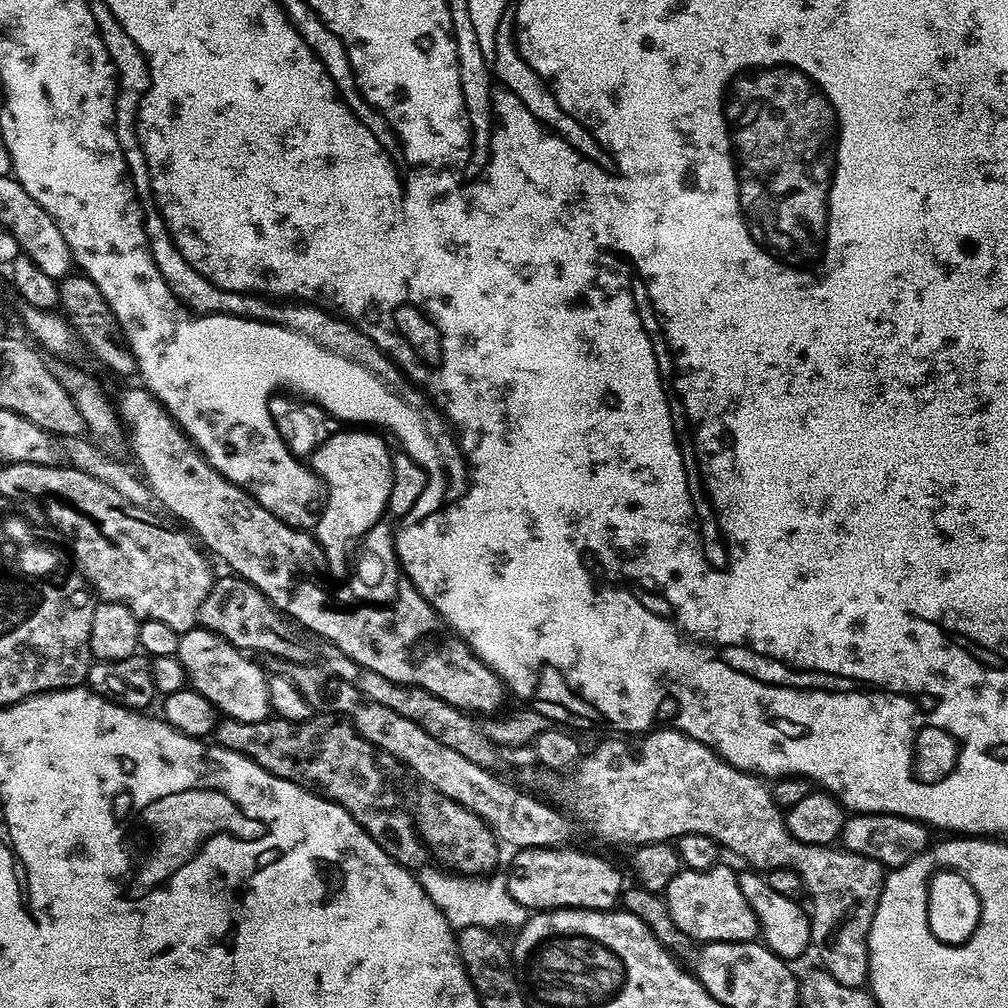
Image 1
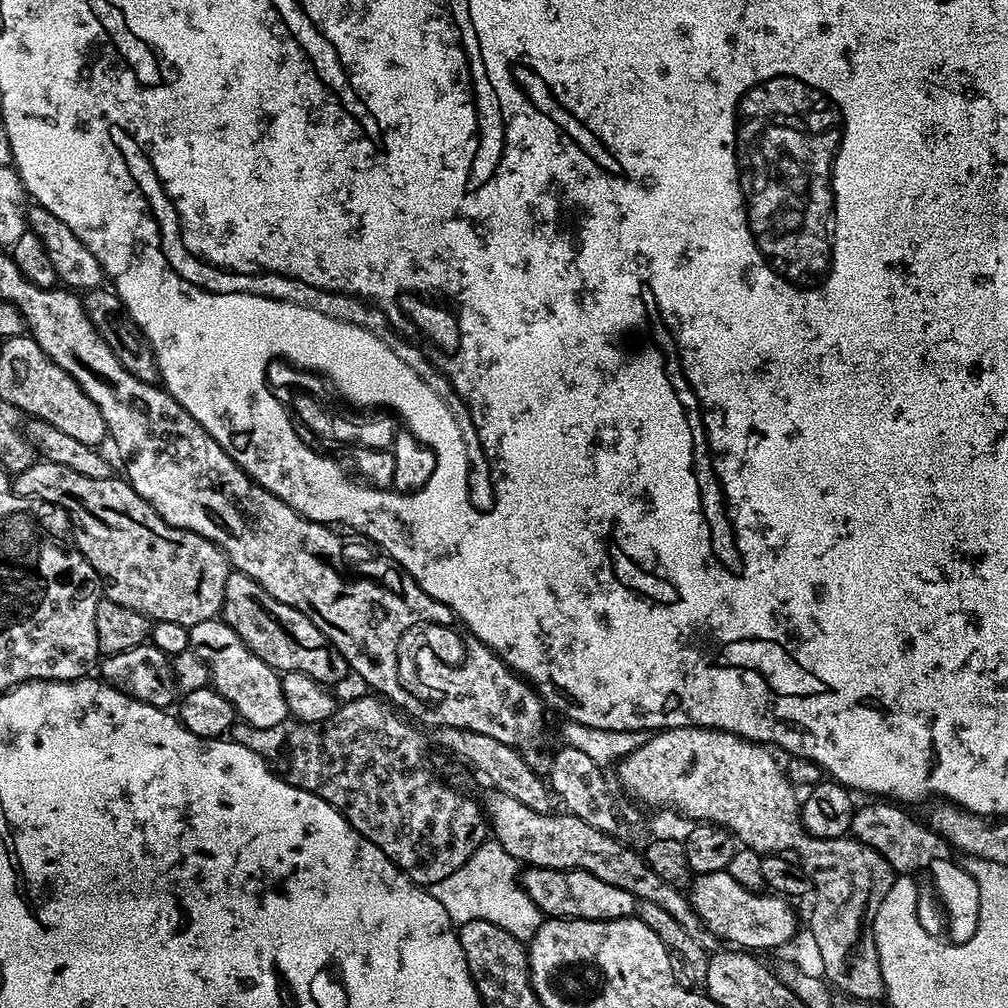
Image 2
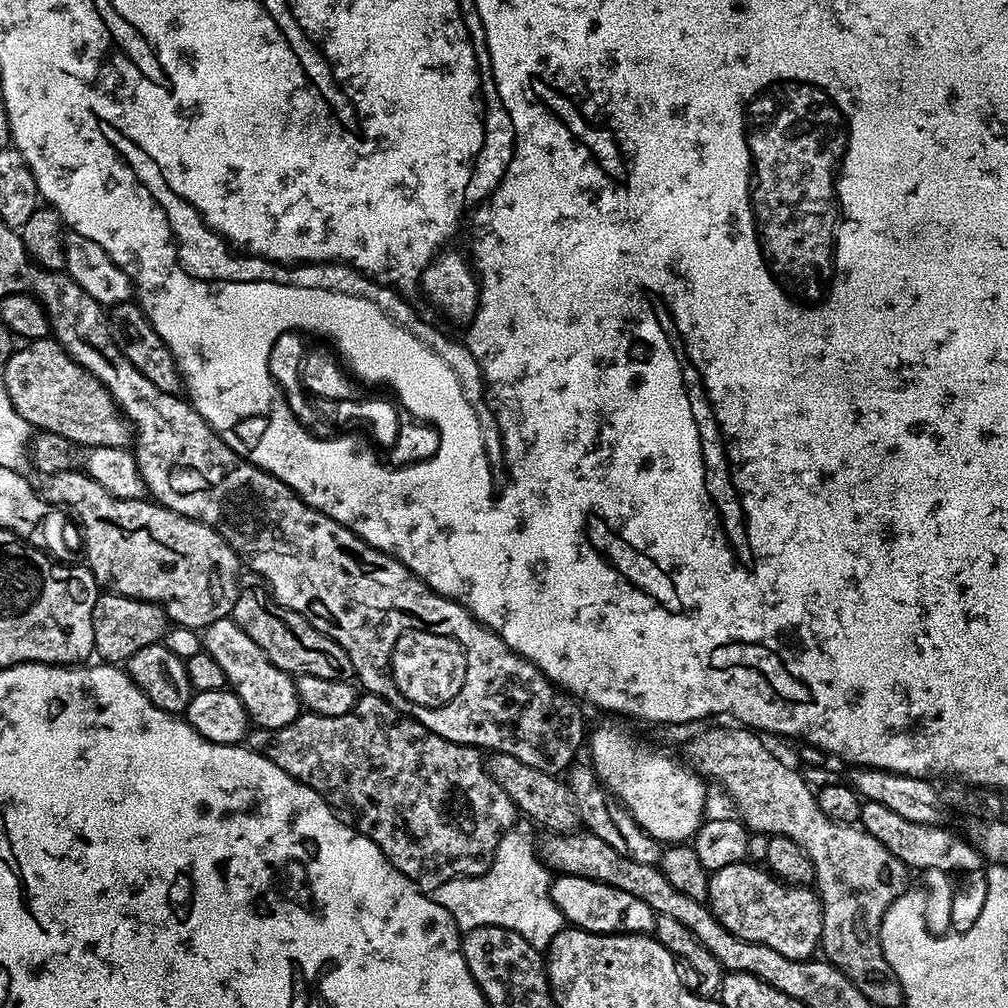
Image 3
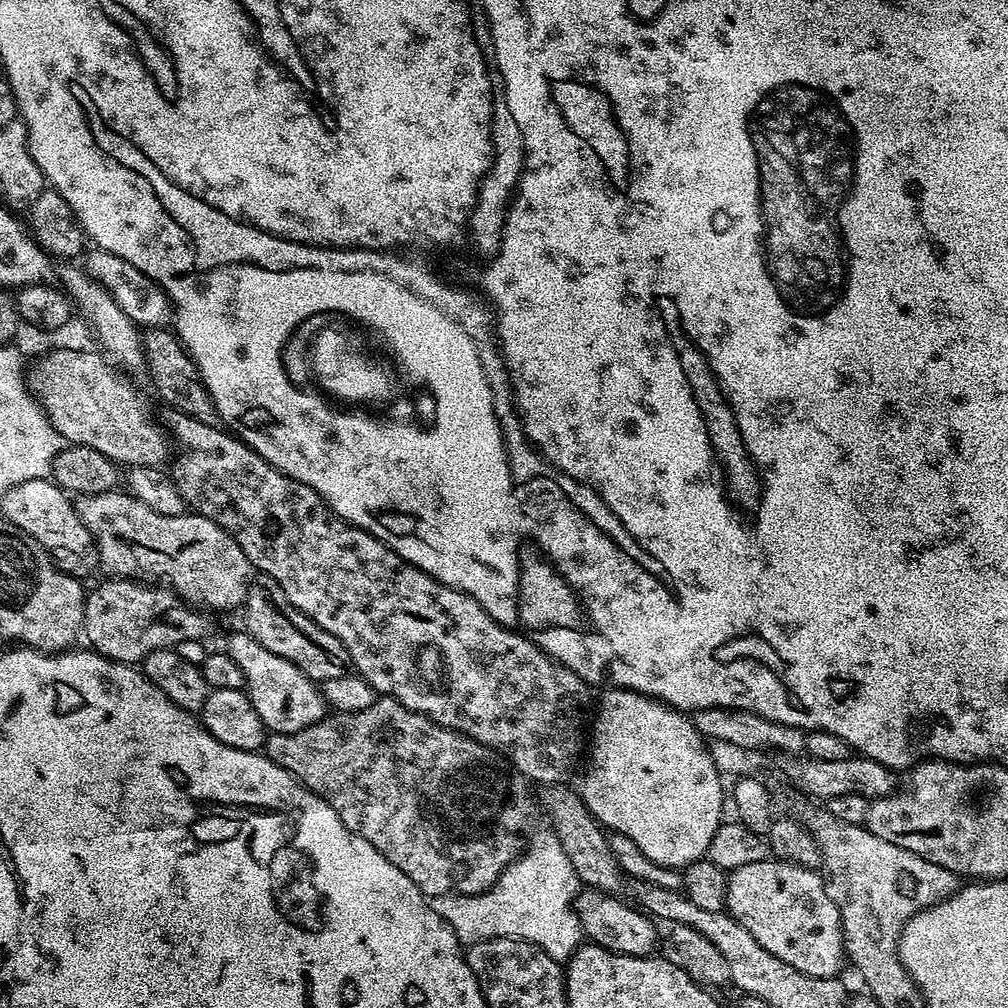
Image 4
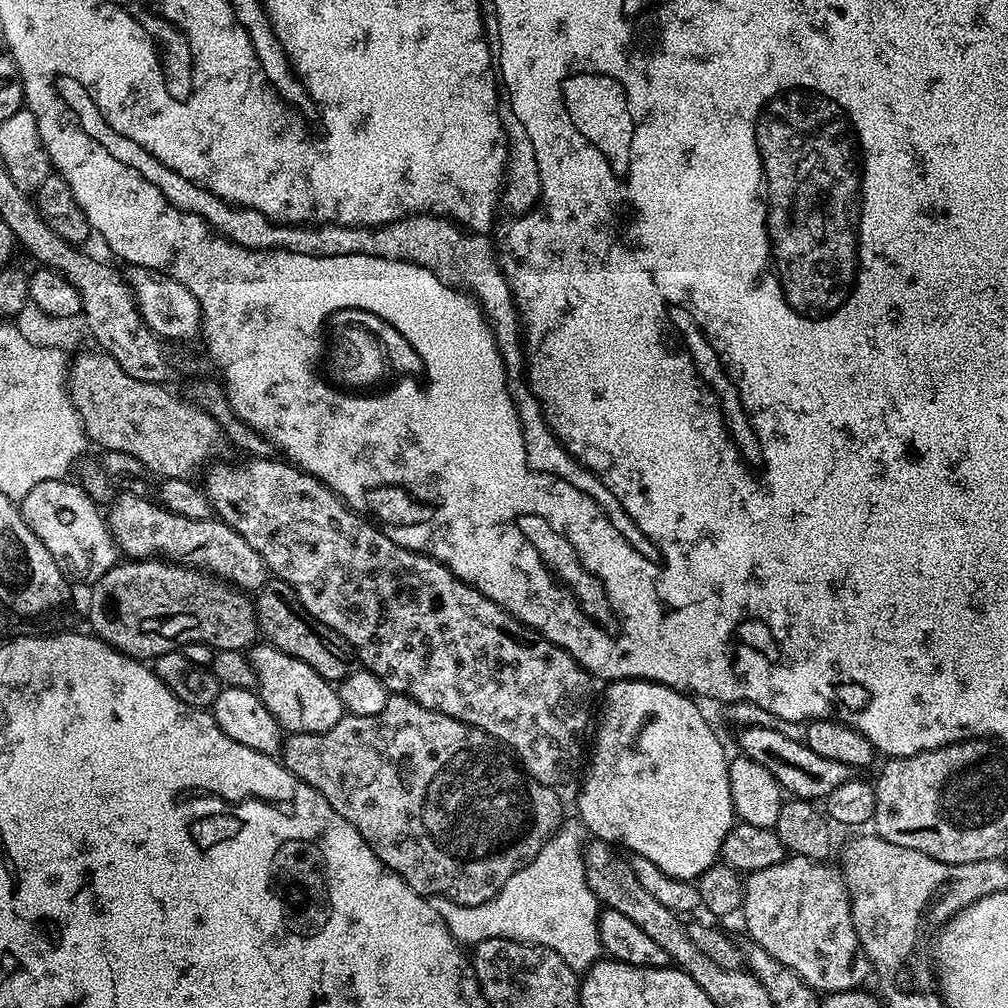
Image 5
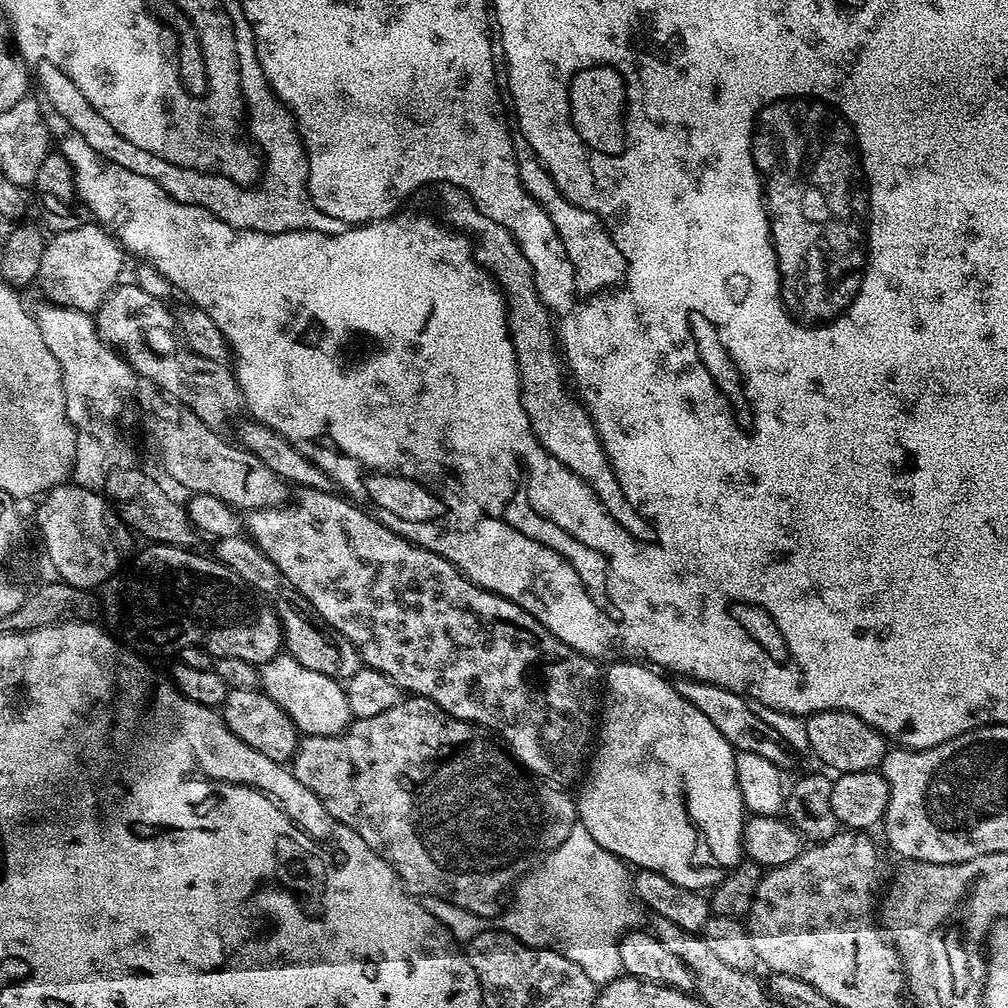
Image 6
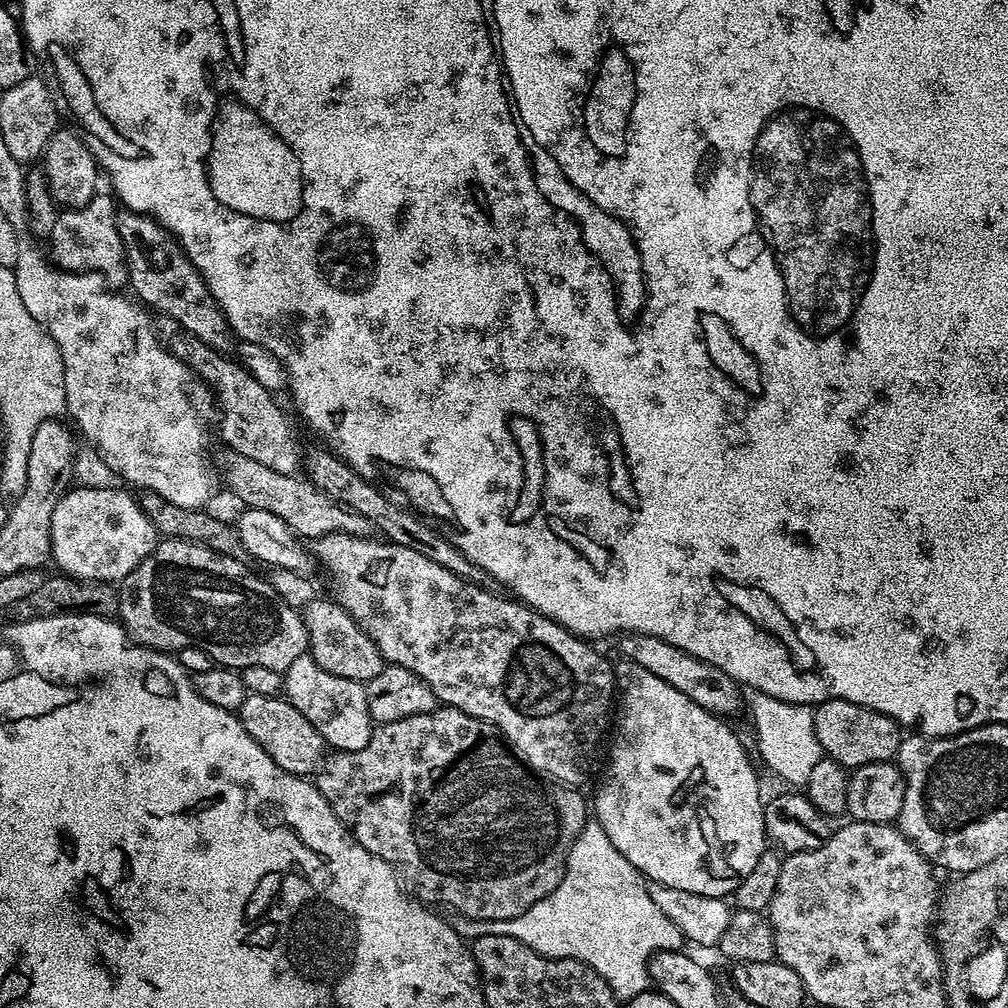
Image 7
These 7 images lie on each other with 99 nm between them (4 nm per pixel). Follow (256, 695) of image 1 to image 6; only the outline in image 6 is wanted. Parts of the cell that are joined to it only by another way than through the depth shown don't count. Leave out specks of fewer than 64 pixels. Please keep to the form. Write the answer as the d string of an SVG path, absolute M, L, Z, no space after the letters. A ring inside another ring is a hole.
M287 654L275 656L270 662L259 665L259 669L263 692L290 714L297 732L304 736L338 736L347 732L354 717L341 681L326 678L326 674L302 666L302 662Z

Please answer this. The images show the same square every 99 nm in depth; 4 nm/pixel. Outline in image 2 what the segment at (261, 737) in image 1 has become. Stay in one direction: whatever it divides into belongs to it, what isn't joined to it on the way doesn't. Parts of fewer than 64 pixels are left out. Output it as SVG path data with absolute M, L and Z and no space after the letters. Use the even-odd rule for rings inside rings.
M367 695L360 696L357 700L350 701L349 704L341 703L336 712L330 714L330 718L326 718L326 722L302 722L291 718L278 722L278 726L250 726L243 722L237 722L232 725L230 739L236 744L246 746L246 750L254 750L254 754L267 760L269 768L277 776L281 776L287 784L298 786L302 790L330 802L330 806L337 808L350 822L350 826L354 826L354 830L358 830L370 842L374 842L374 846L378 846L378 850L382 850L382 854L386 854L386 858L390 858L390 862L394 862L402 869L415 884L429 886L441 881L442 878L449 877L450 874L458 870L458 866L467 862L467 859L474 854L474 850L478 850L478 846L483 840L489 839L490 825L479 799L475 800L472 796L463 796L462 793L455 792L446 781L436 777L436 772L432 769L431 762L428 761L428 740L419 732L421 729L415 723L405 719L391 703L385 702L379 695Z

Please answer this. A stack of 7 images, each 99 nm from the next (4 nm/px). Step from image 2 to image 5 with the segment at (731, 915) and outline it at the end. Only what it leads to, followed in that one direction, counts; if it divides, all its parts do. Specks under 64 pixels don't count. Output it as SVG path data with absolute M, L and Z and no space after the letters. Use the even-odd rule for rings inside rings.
M789 855L766 870L747 873L744 880L742 917L747 939L762 946L782 966L794 970L798 978L806 981L817 993L827 994L838 990L859 989L870 980L870 965L864 955L858 954L856 931L852 921L852 902L844 877L831 863Z

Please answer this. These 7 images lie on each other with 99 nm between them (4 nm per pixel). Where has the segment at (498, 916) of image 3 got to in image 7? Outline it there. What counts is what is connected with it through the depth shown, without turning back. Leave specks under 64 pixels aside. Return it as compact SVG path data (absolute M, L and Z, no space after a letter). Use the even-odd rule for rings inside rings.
M589 819L572 843L568 861L564 867L564 877L560 885L526 914L513 920L497 920L496 933L509 936L543 956L559 960L577 960L588 964L610 986L617 1001L633 1000L638 994L649 991L648 959L656 952L674 952L685 947L683 934L654 906L654 898L650 898L649 881L633 866L629 860L622 858L618 850L614 850L614 842L606 838L606 830L594 819Z

